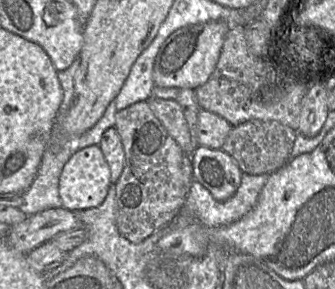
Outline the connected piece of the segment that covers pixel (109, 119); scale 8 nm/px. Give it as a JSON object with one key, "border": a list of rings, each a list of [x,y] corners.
{"border":[[[111,101],[110,104],[107,106],[103,116],[100,118],[100,120],[89,130],[84,132],[81,135],[71,137],[71,138],[52,138],[52,131],[51,131],[51,136],[48,141],[47,147],[45,148],[43,152],[43,156],[41,159],[41,164],[39,166],[37,175],[29,187],[29,189],[22,195],[22,203],[19,207],[19,209],[24,212],[26,215],[33,215],[37,212],[50,209],[50,208],[58,208],[62,206],[62,200],[60,198],[59,194],[59,177],[62,172],[62,169],[66,162],[70,159],[70,157],[77,152],[80,149],[83,149],[85,147],[88,147],[90,145],[99,145],[101,141],[101,137],[103,133],[110,127],[115,126],[115,114],[117,112],[116,106],[115,106],[115,101]]]}

